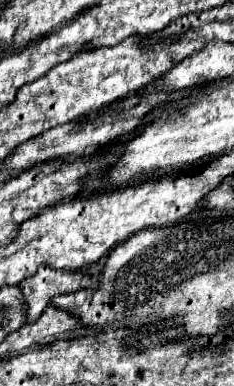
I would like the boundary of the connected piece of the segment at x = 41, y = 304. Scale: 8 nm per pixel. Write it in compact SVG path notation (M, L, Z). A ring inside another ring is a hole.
M39 266L35 276L21 282L21 288L27 302L27 318L29 322L35 322L41 318L53 296L91 288L91 276L71 270L55 270L51 266Z

